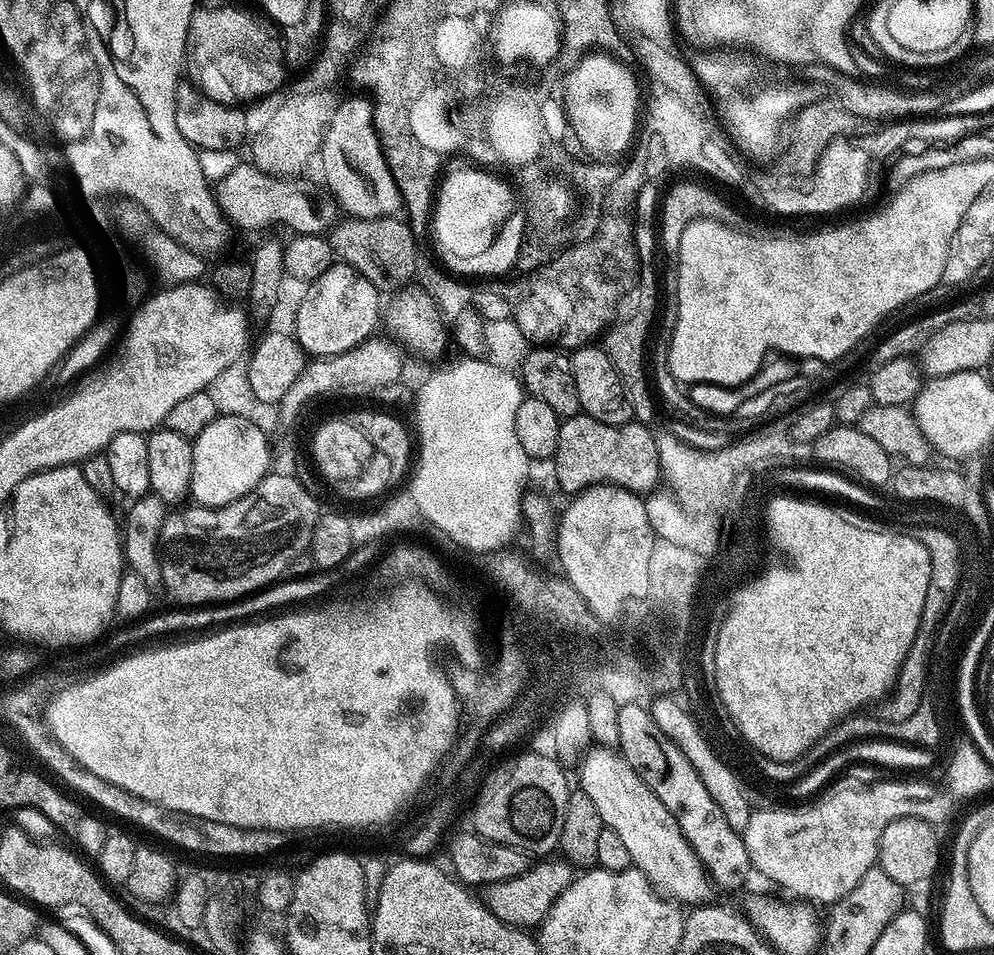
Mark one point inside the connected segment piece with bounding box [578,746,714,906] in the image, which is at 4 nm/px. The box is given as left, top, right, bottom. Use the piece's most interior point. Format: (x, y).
(658, 849)

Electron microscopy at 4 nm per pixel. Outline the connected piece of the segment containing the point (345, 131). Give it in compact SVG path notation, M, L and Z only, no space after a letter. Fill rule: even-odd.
M364 94L356 95L360 96L341 99L334 110L318 164L332 191L331 199L337 205L340 203L348 216L371 220L379 216L394 216L401 211L402 197L380 149L380 135L376 133L376 123L372 121L371 99Z

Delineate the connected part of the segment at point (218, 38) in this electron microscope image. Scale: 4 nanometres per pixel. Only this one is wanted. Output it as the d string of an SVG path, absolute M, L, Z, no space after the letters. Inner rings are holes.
M204 6L192 11L188 27L190 68L192 64L194 80L200 91L223 104L244 106L247 100L256 102L267 98L286 84L281 33L275 23L252 12L244 8Z

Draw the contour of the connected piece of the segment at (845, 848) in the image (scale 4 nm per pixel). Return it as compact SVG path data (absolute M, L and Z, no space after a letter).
M884 780L881 784L872 784L869 788L847 788L837 783L829 787L819 798L811 802L800 802L794 808L775 808L769 806L753 811L750 823L742 833L746 854L753 869L761 872L772 884L793 892L793 897L813 905L831 906L840 901L858 882L866 870L877 867L880 854L882 830L898 818L918 818L933 826L947 821L948 799L944 798L940 788L924 780Z

